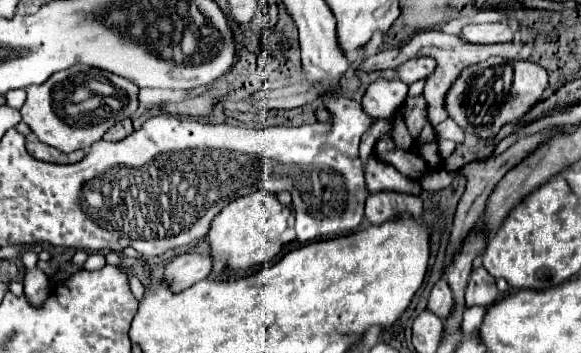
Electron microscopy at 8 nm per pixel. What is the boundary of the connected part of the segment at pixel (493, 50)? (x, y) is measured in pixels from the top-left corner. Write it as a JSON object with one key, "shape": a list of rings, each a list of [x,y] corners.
{"shape":[[[429,30],[429,32],[419,32],[411,42],[407,42],[405,46],[401,48],[393,48],[393,50],[385,50],[385,52],[379,52],[367,60],[361,62],[359,70],[385,70],[385,68],[395,68],[403,62],[407,62],[409,58],[419,58],[419,56],[433,56],[437,60],[437,70],[431,74],[431,78],[427,80],[425,84],[425,100],[429,102],[429,118],[431,118],[431,124],[437,126],[441,124],[445,118],[447,118],[447,110],[445,110],[445,94],[449,92],[451,88],[451,82],[457,80],[461,74],[461,70],[465,70],[467,66],[473,66],[477,62],[485,62],[487,58],[491,56],[507,56],[507,58],[521,58],[519,56],[519,50],[521,50],[523,44],[493,44],[493,46],[483,46],[483,44],[471,44],[471,42],[465,42],[461,40],[459,36],[455,34],[445,34],[445,32],[439,32],[439,30]]]}

